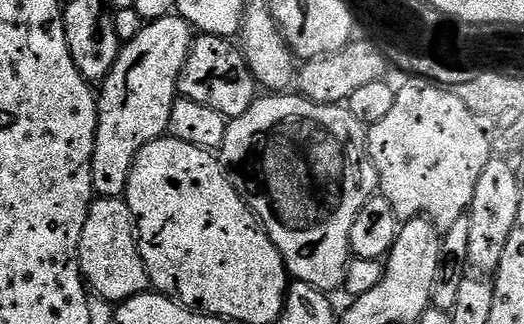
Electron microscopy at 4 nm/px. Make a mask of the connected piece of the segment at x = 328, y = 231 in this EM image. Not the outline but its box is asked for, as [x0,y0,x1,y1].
[219,94,378,294]

